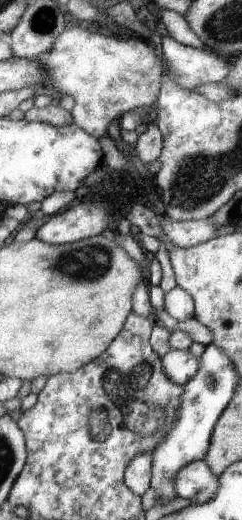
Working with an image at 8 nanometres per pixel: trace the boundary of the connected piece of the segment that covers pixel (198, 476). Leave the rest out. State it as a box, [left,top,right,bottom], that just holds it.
[175,460,219,504]

